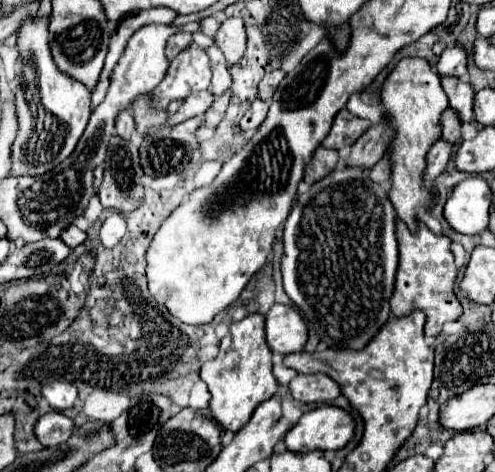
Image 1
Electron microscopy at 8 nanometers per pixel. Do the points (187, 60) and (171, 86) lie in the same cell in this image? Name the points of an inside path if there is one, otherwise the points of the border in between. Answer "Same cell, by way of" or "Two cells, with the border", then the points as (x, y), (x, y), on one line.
Same cell, by way of (182, 75)

